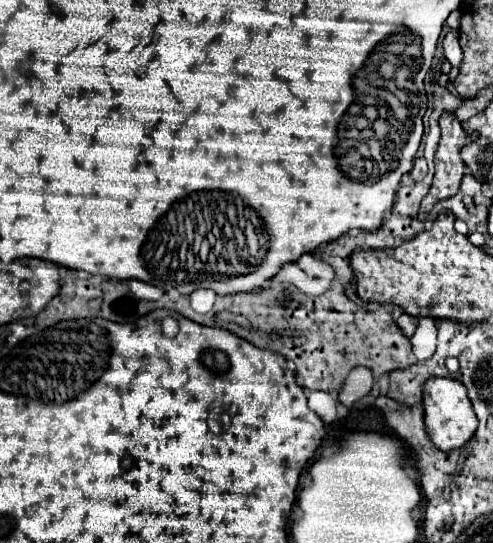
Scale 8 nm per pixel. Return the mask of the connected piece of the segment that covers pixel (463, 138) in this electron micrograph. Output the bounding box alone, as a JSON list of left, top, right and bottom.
[418,113,474,221]

